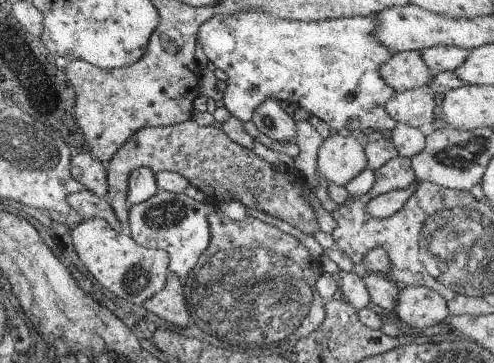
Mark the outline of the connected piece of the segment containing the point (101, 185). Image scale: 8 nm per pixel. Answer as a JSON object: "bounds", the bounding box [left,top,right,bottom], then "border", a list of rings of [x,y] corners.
{"bounds":[70,152,108,197],"border":[[[79,152],[70,159],[73,179],[83,185],[84,190],[95,193],[98,197],[106,197],[108,193],[107,169],[97,157],[91,153]]]}

